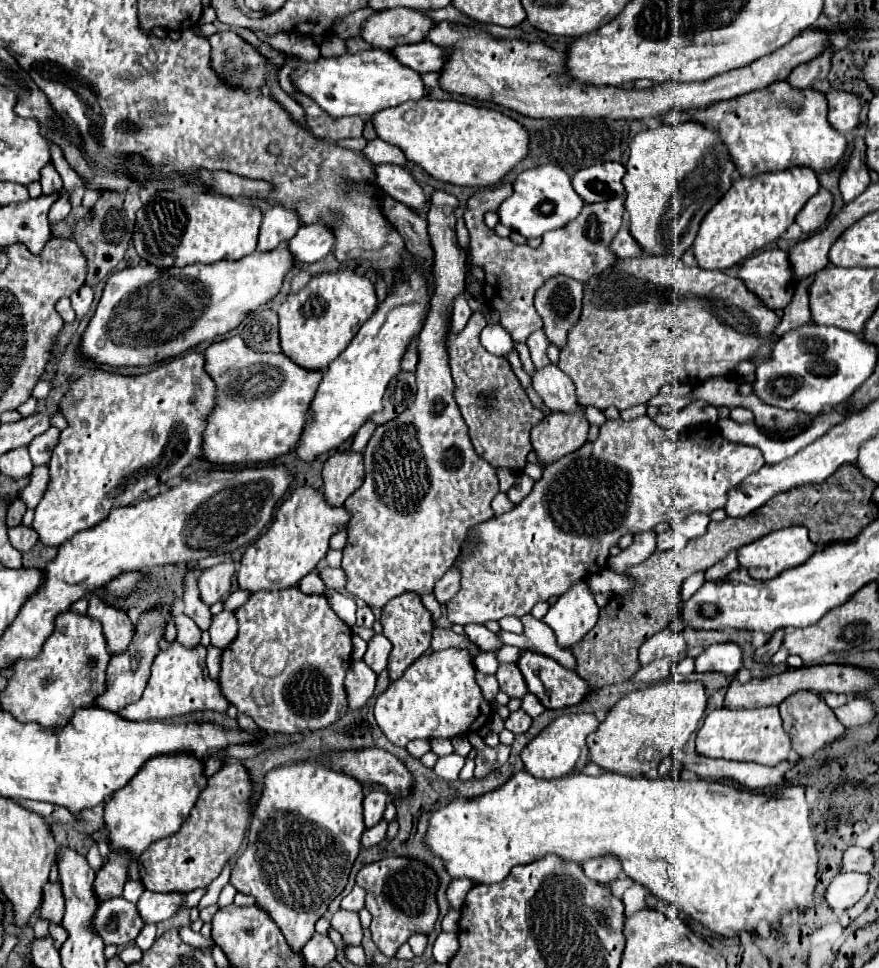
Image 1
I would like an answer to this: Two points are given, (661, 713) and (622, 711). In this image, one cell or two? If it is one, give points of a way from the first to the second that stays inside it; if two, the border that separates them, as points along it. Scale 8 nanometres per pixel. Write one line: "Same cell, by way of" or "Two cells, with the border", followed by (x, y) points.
Same cell, by way of (651, 730), (619, 722)

